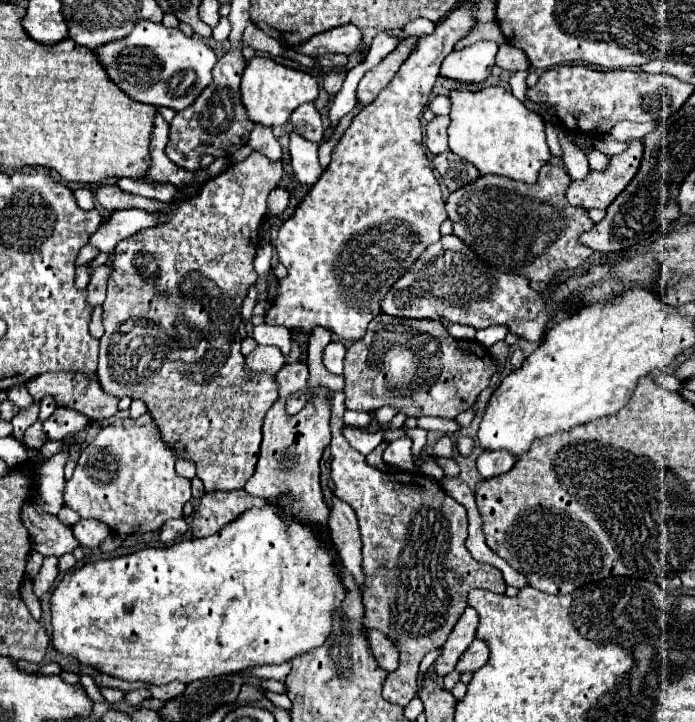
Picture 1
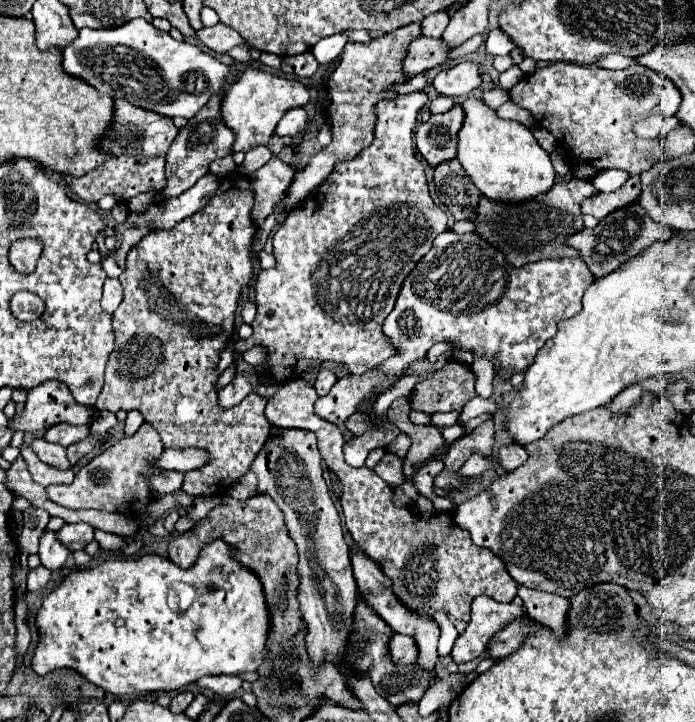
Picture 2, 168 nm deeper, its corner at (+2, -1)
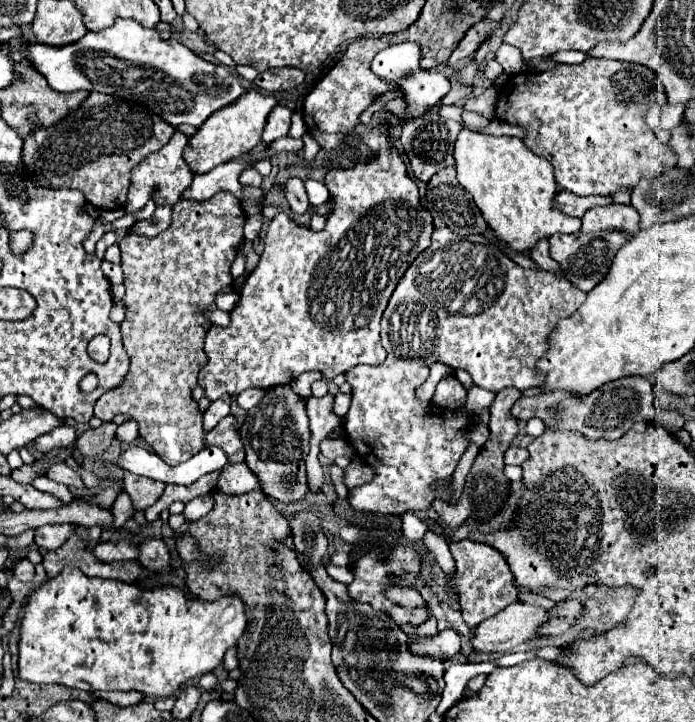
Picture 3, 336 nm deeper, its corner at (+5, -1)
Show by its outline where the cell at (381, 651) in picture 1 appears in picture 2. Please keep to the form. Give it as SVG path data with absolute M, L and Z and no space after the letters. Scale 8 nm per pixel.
M394 634L390 638L390 660L394 660L396 664L414 664L416 656L416 644L410 636Z

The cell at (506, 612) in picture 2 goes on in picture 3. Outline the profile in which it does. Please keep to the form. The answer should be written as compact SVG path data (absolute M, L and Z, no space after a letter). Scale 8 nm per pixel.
M515 602L479 624L475 648L483 652L509 652L517 644L539 640L539 630L543 624L547 624L547 620L547 610Z

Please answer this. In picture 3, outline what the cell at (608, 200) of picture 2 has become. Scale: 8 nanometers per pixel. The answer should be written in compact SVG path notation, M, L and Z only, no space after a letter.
M621 204L593 208L581 218L581 232L591 234L601 230L617 230L633 238L639 232L639 214L633 206Z

